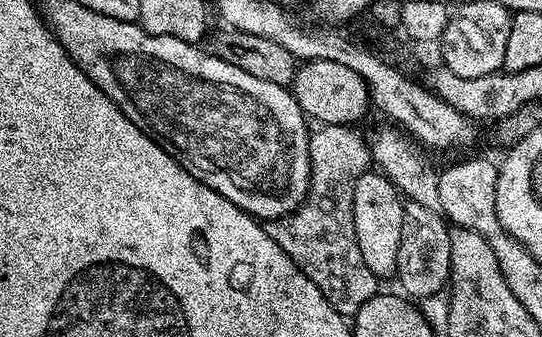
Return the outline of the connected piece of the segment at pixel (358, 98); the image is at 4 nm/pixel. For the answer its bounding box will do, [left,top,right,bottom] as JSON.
[289,59,372,127]

